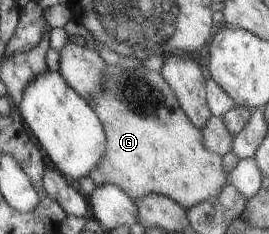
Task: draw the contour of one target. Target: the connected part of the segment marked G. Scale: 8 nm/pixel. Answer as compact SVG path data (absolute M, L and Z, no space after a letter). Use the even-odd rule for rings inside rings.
M109 63L106 64L104 74L105 94L100 92L89 101L103 121L108 139L104 157L89 173L95 186L114 184L133 200L156 193L171 198L185 209L192 208L204 200L216 198L229 183L229 176L222 166L222 156L204 146L203 131L188 118L167 79L161 73L145 67L122 70Z

